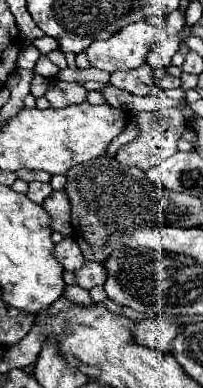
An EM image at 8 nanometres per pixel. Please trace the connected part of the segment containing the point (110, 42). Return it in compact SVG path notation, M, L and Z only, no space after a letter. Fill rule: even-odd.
M142 20L128 24L106 40L92 42L84 52L88 62L104 72L132 70L146 62L148 50L158 40L158 36L158 28Z

